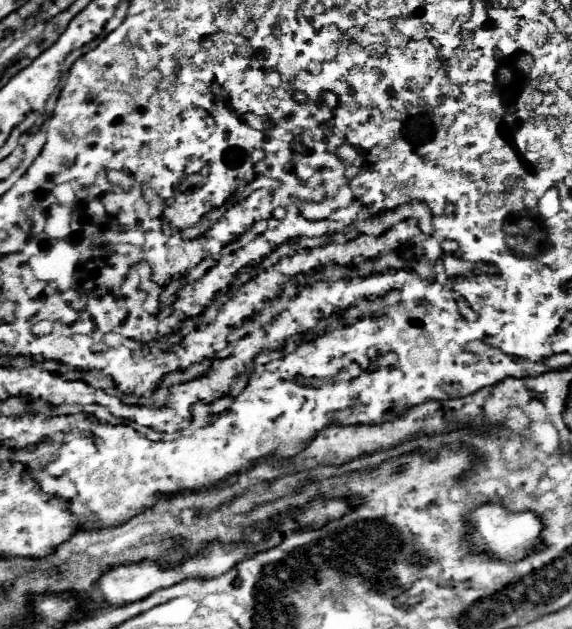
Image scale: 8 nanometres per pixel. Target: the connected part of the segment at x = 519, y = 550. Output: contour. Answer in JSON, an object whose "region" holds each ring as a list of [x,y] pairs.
{"region":[[[484,505],[470,513],[470,523],[474,523],[474,533],[470,535],[472,543],[478,551],[490,551],[494,557],[502,561],[516,561],[524,557],[528,551],[540,547],[538,533],[542,529],[540,519],[532,513],[510,513],[500,505]]]}

